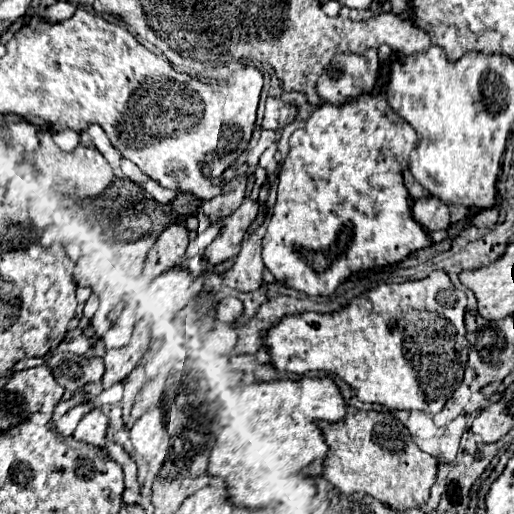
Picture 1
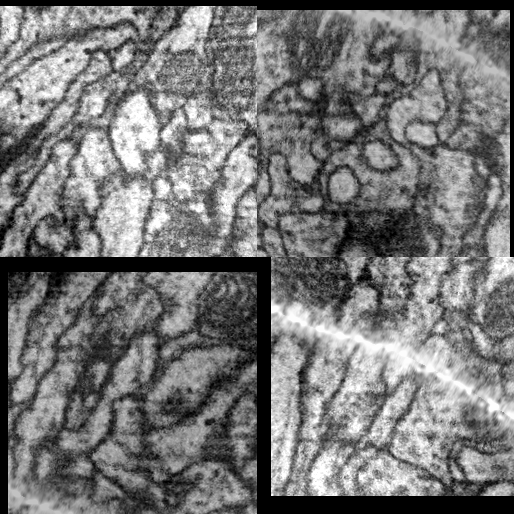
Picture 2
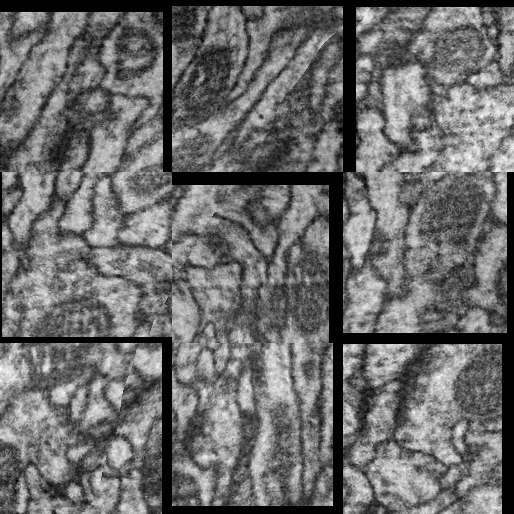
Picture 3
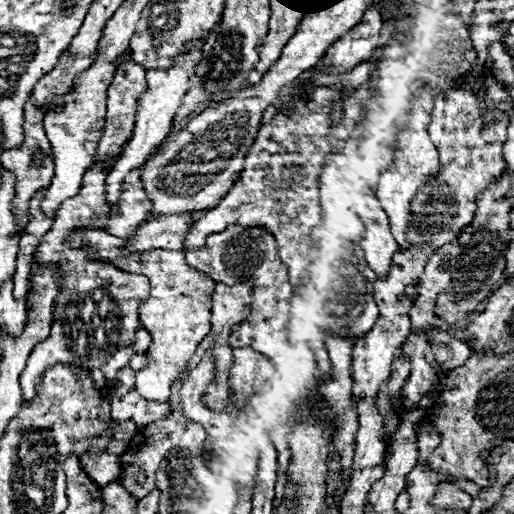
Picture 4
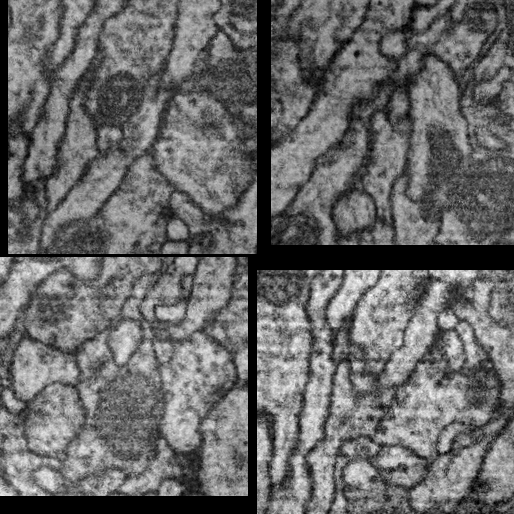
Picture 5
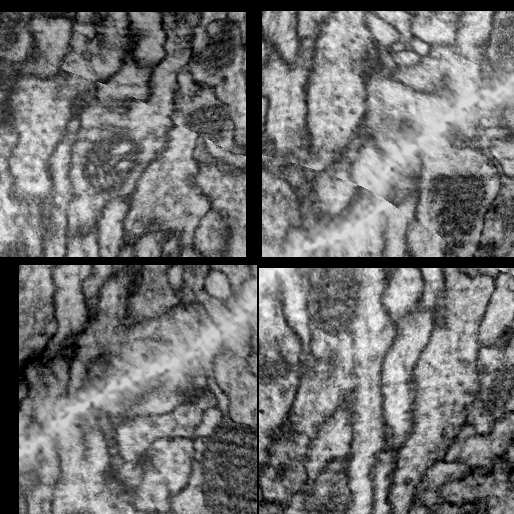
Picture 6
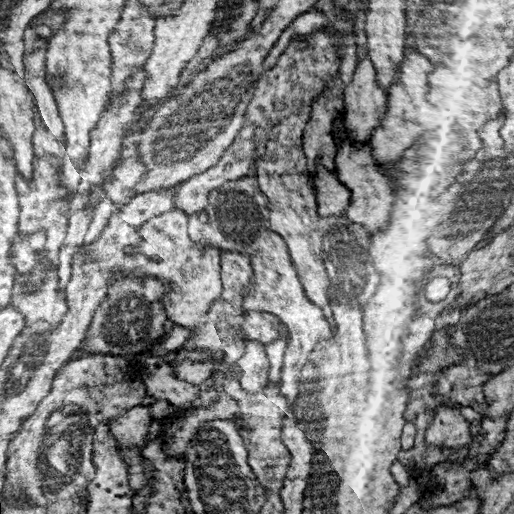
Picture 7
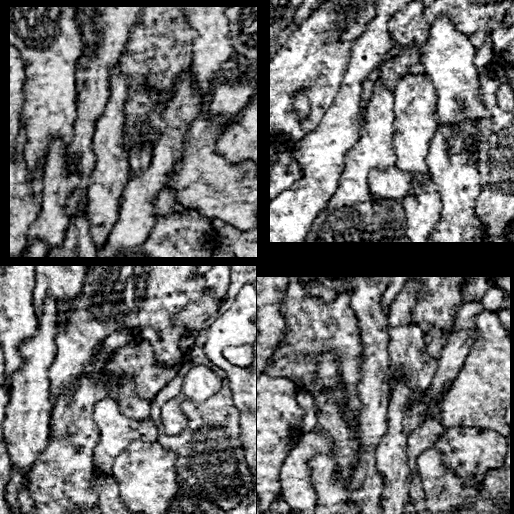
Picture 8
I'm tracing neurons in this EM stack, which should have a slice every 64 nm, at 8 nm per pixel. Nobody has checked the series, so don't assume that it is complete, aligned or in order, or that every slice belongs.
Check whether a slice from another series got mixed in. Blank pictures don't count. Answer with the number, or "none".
1

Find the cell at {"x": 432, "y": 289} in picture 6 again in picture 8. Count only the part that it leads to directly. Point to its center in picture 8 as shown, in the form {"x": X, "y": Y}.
{"x": 416, "y": 116}

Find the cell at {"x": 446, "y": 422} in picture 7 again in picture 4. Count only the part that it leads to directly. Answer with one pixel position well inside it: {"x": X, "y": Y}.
{"x": 450, "y": 496}

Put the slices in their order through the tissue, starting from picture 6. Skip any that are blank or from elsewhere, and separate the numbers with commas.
6, 5, 8, 2, 3, 4, 7

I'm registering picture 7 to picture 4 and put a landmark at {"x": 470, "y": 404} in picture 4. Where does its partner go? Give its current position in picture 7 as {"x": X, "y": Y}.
{"x": 460, "y": 334}

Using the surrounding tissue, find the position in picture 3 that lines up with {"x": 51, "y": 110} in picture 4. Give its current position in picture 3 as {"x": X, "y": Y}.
{"x": 10, "y": 130}

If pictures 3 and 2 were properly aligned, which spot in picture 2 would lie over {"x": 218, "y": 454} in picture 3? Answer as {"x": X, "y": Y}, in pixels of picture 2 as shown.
{"x": 454, "y": 208}

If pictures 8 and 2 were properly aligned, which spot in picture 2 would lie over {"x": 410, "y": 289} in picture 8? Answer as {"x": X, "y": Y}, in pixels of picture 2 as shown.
{"x": 358, "y": 304}

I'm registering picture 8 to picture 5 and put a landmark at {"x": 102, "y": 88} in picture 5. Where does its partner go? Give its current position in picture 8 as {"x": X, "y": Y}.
{"x": 127, "y": 126}

